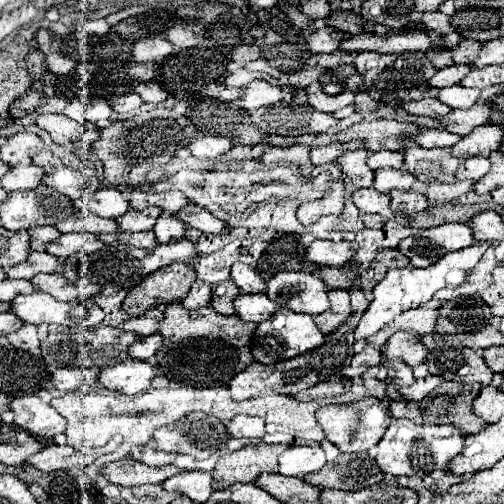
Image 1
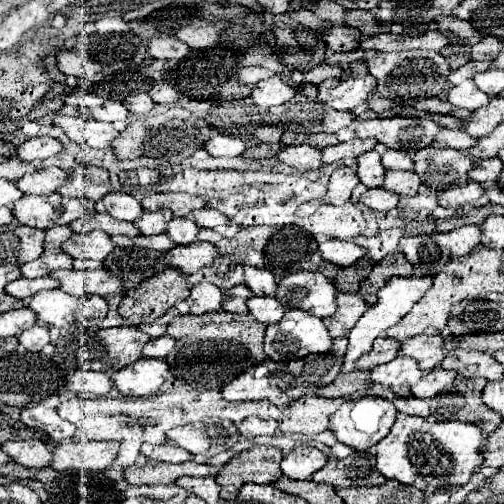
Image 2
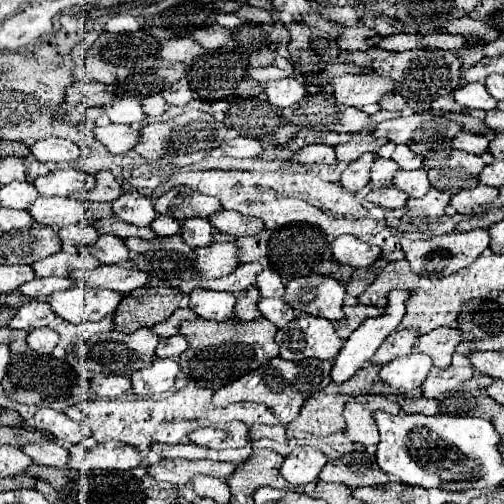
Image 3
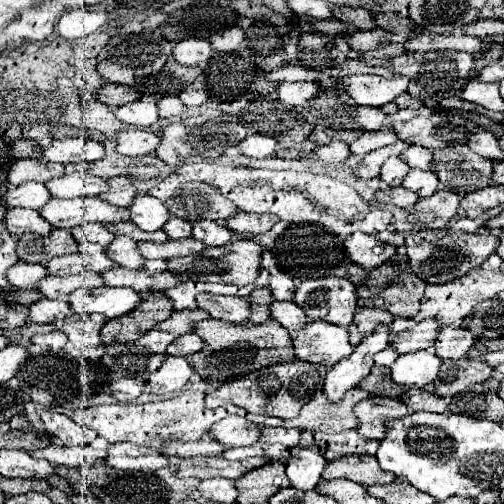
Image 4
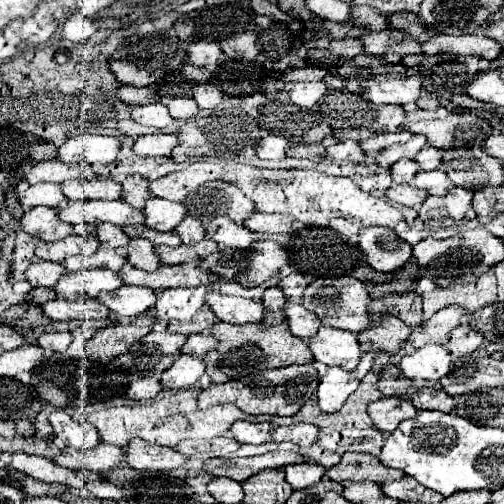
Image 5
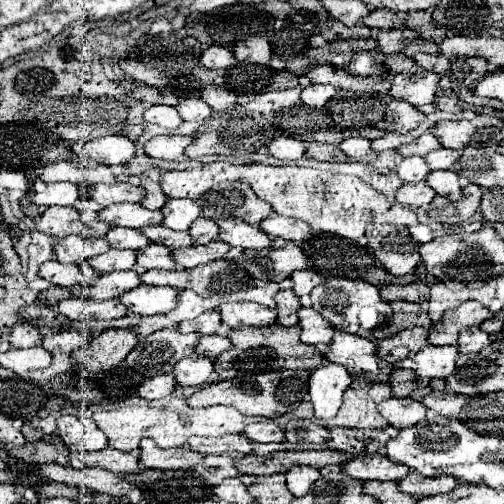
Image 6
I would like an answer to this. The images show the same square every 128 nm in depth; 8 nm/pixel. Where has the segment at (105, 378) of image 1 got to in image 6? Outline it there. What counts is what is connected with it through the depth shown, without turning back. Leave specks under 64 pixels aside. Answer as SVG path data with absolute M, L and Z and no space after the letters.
M198 354L180 360L180 364L176 364L176 368L172 370L180 386L202 386L206 384L212 372L214 372L214 364L208 358Z

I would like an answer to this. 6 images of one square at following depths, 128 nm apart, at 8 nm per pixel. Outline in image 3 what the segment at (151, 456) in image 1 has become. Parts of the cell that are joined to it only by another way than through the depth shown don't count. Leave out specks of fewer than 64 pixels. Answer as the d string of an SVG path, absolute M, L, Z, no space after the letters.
M190 442L172 444L172 446L154 444L152 450L154 450L160 458L184 458L184 460L200 460L200 458L206 458L206 454L208 454L208 448L194 446L194 444L190 444Z

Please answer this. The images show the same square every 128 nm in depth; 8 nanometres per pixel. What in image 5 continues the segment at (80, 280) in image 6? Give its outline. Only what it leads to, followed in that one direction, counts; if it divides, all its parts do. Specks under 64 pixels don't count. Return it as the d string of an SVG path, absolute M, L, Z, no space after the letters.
M32 262L26 270L26 280L32 284L32 286L46 286L46 288L52 288L58 278L64 274L64 268L60 268L60 264L56 262Z

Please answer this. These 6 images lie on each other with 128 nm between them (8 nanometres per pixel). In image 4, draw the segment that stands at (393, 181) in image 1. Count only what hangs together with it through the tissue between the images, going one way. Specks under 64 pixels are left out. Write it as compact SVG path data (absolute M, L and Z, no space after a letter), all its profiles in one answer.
M410 170L404 180L402 180L402 186L416 192L420 198L426 198L426 196L432 196L438 188L438 178L434 172L430 170Z

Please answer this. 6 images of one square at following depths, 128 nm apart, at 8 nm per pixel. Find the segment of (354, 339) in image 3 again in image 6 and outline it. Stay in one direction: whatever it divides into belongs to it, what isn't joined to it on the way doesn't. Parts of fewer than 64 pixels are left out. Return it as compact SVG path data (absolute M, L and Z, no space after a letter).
M326 364L312 372L310 376L310 398L316 410L316 416L330 420L338 414L344 392L352 384L352 374L338 364Z

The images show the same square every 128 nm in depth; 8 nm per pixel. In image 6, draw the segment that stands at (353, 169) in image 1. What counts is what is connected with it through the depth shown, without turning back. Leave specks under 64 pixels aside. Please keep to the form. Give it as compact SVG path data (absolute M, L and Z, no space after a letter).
M420 156L402 158L402 162L398 164L398 176L402 182L420 182L426 178L428 172L430 172L430 168L428 168L426 160Z

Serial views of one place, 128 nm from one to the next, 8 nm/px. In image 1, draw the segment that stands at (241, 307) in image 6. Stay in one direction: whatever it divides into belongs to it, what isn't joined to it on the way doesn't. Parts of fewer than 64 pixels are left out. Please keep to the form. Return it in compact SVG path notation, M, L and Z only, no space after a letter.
M196 280L188 292L188 296L180 302L184 308L188 310L196 310L196 308L202 308L202 306L208 306L210 304L210 298L212 298L212 290L208 284Z

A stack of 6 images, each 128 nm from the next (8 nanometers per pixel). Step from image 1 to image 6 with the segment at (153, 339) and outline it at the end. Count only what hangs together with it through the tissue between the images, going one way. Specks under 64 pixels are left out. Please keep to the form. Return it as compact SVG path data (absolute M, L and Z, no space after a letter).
M212 334L212 336L202 336L200 338L200 344L196 346L196 352L208 360L214 360L216 356L220 356L222 352L226 352L230 348L230 340L226 336L218 336L218 334Z

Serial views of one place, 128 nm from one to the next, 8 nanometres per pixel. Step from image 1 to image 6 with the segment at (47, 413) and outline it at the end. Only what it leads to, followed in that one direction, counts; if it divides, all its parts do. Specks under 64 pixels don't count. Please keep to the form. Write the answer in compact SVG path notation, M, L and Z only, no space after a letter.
M66 414L56 420L56 426L70 452L92 452L108 446L104 432L100 432L90 418Z

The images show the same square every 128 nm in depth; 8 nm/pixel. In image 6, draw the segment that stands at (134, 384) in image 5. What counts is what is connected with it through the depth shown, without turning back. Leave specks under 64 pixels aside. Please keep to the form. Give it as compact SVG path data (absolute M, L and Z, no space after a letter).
M162 374L154 376L150 380L144 380L138 388L138 396L146 400L158 400L162 396L168 396L176 386L176 380L172 374Z

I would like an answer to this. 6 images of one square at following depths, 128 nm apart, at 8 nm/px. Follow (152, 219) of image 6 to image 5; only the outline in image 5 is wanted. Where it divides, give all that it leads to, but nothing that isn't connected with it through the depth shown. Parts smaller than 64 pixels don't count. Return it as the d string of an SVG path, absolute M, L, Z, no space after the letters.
M82 200L82 202L66 202L56 208L58 218L66 224L102 224L110 222L116 226L124 224L144 224L142 210L132 208L124 200Z

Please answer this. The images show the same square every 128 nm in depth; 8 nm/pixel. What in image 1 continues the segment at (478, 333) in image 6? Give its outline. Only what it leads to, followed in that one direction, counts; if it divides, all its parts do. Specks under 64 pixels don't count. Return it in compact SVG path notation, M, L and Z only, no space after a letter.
M396 332L388 338L388 342L382 348L384 358L400 358L408 366L418 366L426 358L428 350L422 346L420 336L412 332Z

